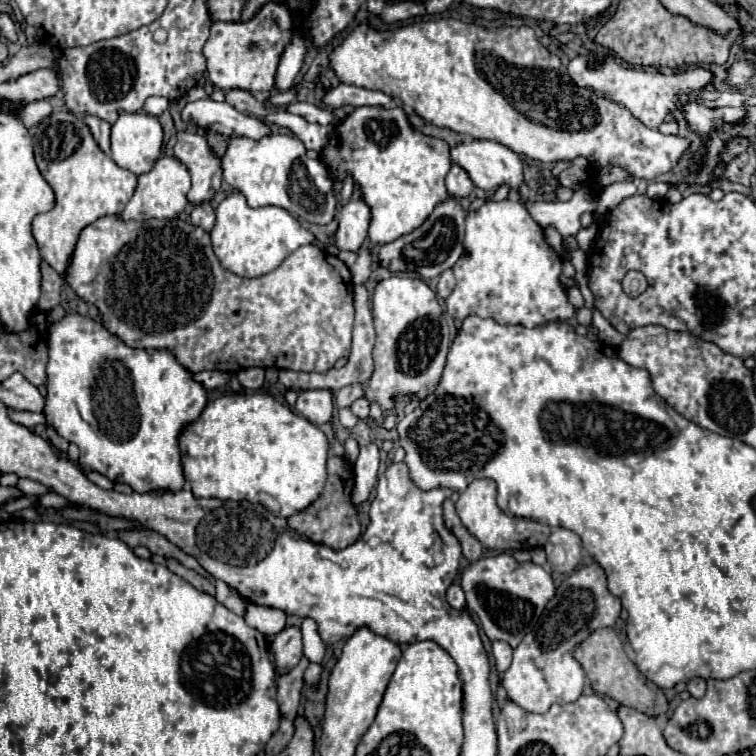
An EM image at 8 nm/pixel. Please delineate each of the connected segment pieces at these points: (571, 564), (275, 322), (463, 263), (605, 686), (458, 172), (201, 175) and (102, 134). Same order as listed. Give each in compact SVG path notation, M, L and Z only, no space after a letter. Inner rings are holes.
M554 529L544 545L548 565L556 573L572 573L582 559L580 537L568 529Z
M116 215L110 217L100 217L94 223L90 223L88 227L82 229L78 243L74 247L74 255L70 255L70 267L66 269L64 281L70 285L70 289L84 299L86 303L92 303L100 309L102 319L104 319L104 327L118 335L126 345L136 347L136 349L164 349L168 347L178 361L190 369L192 373L204 371L204 369L214 369L214 361L216 361L216 369L218 371L228 371L228 373L236 373L240 369L248 369L248 367L278 367L278 369L294 369L294 371L316 371L316 373L324 373L328 369L334 367L334 363L340 357L346 357L350 353L350 343L352 343L352 323L354 323L354 303L352 303L352 275L348 271L348 267L334 255L328 255L326 251L318 249L316 245L304 245L300 249L296 249L290 257L284 259L284 263L272 271L266 273L262 277L256 279L244 279L238 277L230 271L226 271L220 261L216 259L214 251L212 251L212 243L210 243L210 235L202 229L202 227L194 227L188 221L182 219L172 219L172 221L154 221L152 219L152 227L150 223L138 223L138 221L122 221Z
M516 199L484 203L480 209L468 213L464 253L460 255L452 271L456 275L456 287L452 295L446 299L446 305L448 313L454 319L464 319L470 313L474 313L484 319L494 319L502 325L540 327L550 321L566 321L576 313L576 309L566 299L566 289L558 281L562 273L560 255L546 243L544 229L530 217L526 207Z
M598 629L594 631L586 641L582 641L576 651L574 657L578 659L578 663L582 665L582 669L586 671L592 689L600 695L608 695L612 699L616 699L618 703L626 705L626 707L634 707L636 711L642 711L644 715L650 717L660 717L668 711L668 701L662 693L660 687L656 687L654 683L650 683L638 669L636 665L626 657L624 647L618 639L618 633L614 629Z
M452 163L448 175L446 175L446 187L448 187L448 193L462 199L462 197L468 197L474 189L474 183L470 179L470 175L466 175L466 171L462 167L458 167L456 163Z
M178 131L176 133L176 145L174 145L174 159L178 159L192 175L192 189L188 191L186 199L194 205L210 201L214 197L214 193L220 189L222 185L222 167L220 167L220 157L214 157L212 151L208 149L208 143L204 139L204 135L198 133L188 133L188 131Z
M86 115L84 117L84 123L90 127L92 137L98 143L98 147L106 155L110 155L110 123L106 123L106 121L102 121L102 119L94 117L94 115Z

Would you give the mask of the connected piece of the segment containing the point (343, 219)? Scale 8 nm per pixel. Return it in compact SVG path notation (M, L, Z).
M356 189L350 203L344 205L338 215L336 247L344 251L358 251L368 235L368 223L370 223L370 209L362 201L360 191Z

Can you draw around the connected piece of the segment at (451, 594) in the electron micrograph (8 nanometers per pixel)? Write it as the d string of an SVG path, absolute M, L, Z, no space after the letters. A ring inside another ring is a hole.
M450 585L448 587L448 591L446 591L446 599L448 599L448 603L450 603L450 607L452 609L464 609L464 593L462 593L462 589L460 589L460 585Z

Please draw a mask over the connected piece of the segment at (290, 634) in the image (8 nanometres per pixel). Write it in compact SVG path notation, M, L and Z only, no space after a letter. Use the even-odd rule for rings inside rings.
M284 627L270 637L270 651L276 657L278 673L286 673L302 659L302 631L300 627Z

